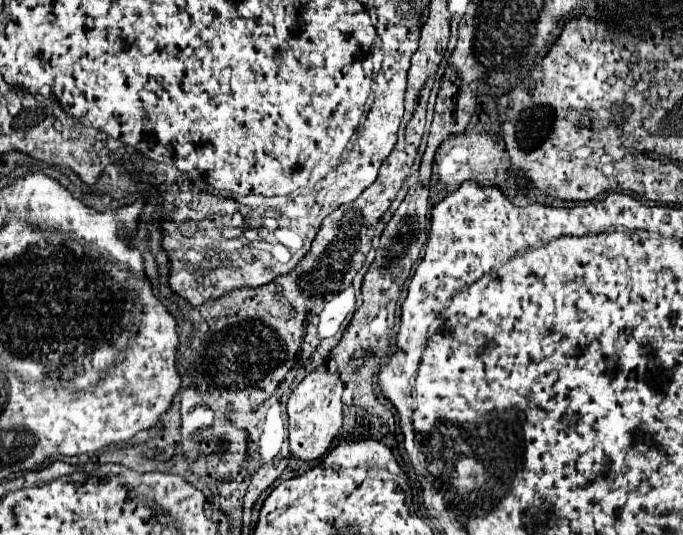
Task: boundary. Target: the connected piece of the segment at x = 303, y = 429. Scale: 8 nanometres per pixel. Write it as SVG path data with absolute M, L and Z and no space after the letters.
M319 367L311 371L291 393L287 403L289 413L289 453L299 461L315 461L323 457L337 437L343 423L343 403L341 403L343 383L337 371L329 371L327 367Z

